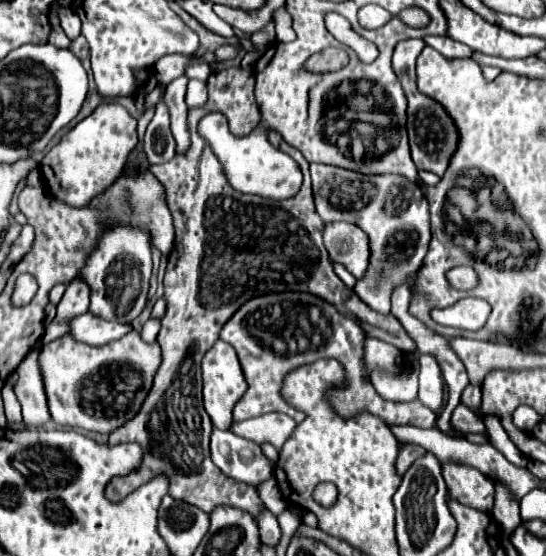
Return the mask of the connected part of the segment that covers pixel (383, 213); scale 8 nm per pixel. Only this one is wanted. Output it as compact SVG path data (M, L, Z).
M310 163L314 199L324 223L348 221L368 233L370 258L366 275L357 280L354 293L374 311L390 313L390 293L398 281L418 271L430 243L430 215L422 185L402 175L362 175L358 171Z

